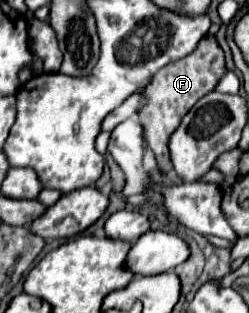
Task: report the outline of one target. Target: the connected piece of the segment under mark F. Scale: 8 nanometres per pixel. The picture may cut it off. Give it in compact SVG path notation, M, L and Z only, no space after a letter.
M208 34L208 36L204 36L200 40L196 50L188 58L182 58L180 62L168 64L168 66L164 66L164 70L158 70L156 76L152 78L152 82L144 88L146 104L142 104L142 108L138 110L138 118L140 118L142 126L144 126L146 144L154 150L162 172L170 172L172 170L170 152L168 152L168 140L172 136L172 130L178 128L180 120L188 114L188 110L202 96L206 96L208 92L212 92L216 88L216 84L220 82L220 78L224 74L226 74L224 52L218 46L216 38Z

